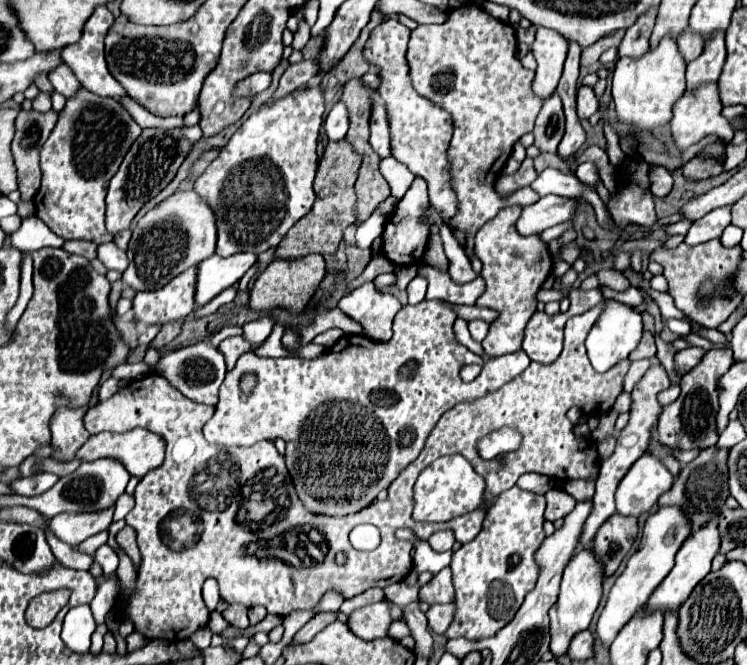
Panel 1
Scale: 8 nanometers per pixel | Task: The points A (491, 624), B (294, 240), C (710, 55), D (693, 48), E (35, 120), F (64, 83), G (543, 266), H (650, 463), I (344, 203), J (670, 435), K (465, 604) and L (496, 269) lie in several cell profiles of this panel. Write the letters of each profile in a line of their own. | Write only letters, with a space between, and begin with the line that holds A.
A K
B I
C
D
E
F
G L
H
J

